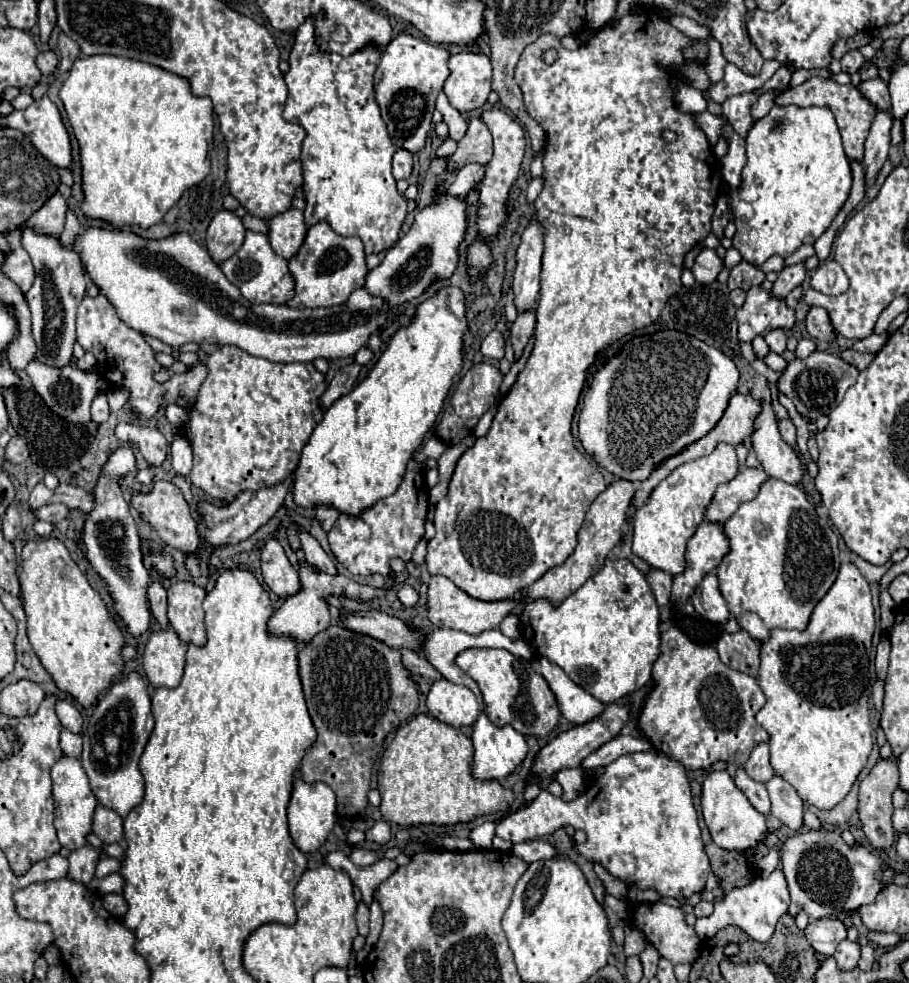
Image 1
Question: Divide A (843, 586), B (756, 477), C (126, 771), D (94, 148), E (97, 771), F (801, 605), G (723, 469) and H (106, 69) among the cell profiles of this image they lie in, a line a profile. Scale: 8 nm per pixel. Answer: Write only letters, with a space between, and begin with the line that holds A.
A
B
C E
D H
F
G

